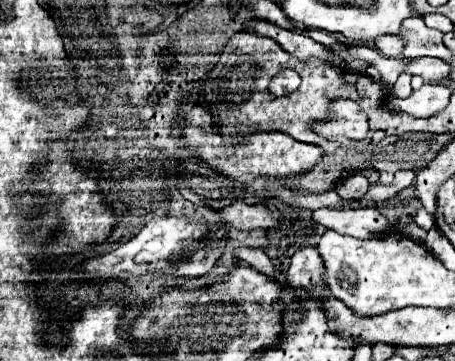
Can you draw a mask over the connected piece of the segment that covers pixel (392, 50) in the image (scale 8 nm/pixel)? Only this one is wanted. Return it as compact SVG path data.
M385 34L381 38L377 38L375 42L377 50L381 50L385 56L389 58L403 58L403 40L399 36L391 36L391 34Z

